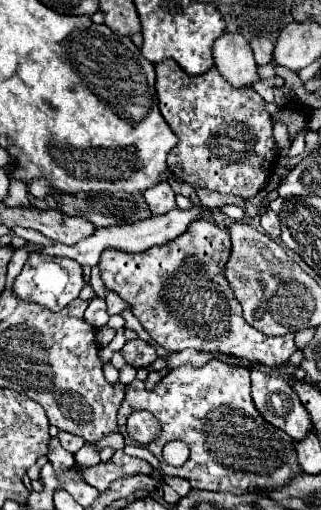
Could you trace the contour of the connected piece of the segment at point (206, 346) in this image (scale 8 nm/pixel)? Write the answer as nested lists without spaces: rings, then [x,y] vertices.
[[[195,220],[191,222],[189,230],[183,236],[179,236],[177,240],[165,246],[153,246],[141,254],[105,250],[101,254],[99,268],[105,286],[109,290],[115,290],[133,308],[133,316],[143,324],[143,328],[151,334],[151,338],[159,346],[175,352],[193,348],[199,352],[227,354],[243,360],[253,360],[269,368],[281,368],[289,362],[291,354],[297,350],[295,336],[287,334],[287,336],[269,338],[245,322],[243,310],[239,302],[235,302],[235,294],[231,294],[231,286],[223,276],[223,266],[227,264],[229,256],[231,256],[231,240],[227,230],[219,228],[215,222],[209,220]]]

